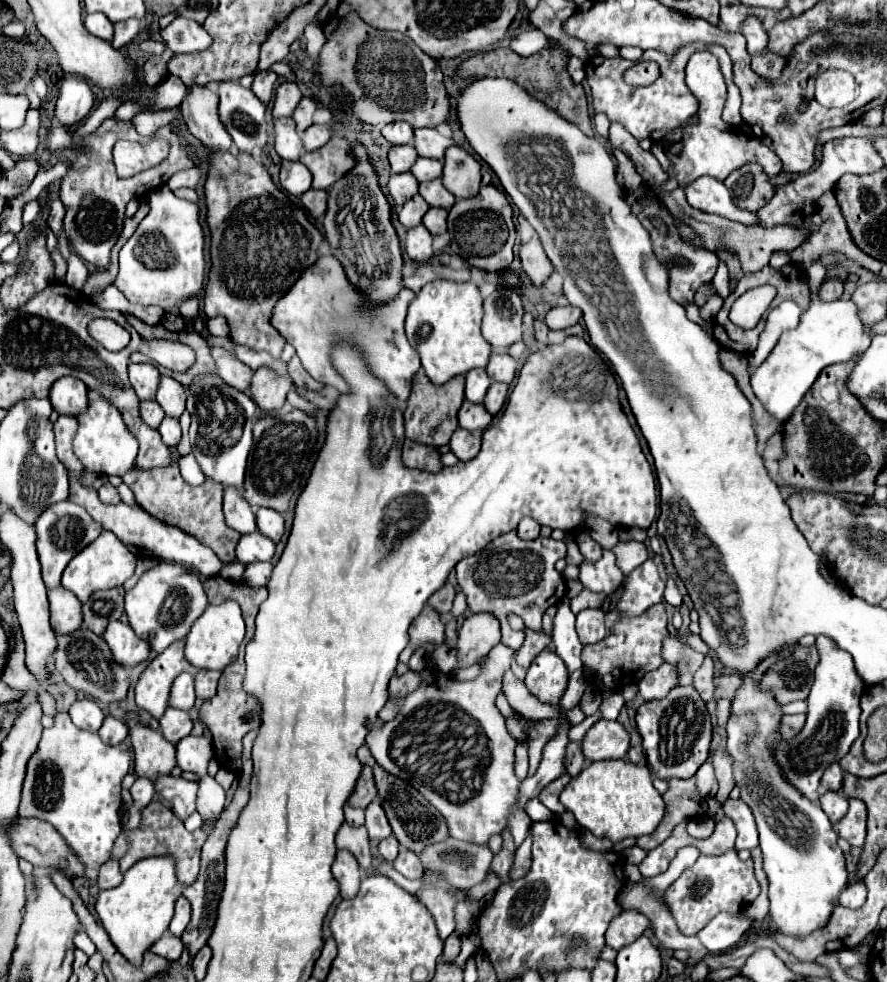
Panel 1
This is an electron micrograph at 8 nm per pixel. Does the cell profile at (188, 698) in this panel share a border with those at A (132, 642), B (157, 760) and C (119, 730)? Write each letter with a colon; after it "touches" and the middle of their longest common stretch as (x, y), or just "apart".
A: apart
B: apart
C: apart

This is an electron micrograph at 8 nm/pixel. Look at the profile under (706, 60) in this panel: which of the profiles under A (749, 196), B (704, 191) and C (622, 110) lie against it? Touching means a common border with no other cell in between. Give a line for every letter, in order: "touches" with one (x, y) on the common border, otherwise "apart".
A: touches (749, 162)
B: touches (702, 177)
C: touches (723, 80)

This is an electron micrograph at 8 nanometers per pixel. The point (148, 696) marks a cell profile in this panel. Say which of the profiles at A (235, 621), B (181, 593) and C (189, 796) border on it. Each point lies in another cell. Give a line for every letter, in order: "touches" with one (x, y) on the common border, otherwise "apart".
A: touches (186, 657)
B: touches (170, 645)
C: apart

